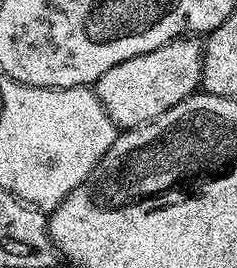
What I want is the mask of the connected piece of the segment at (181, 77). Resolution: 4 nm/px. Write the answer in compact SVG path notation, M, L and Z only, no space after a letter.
M186 35L163 47L155 47L155 51L135 55L135 59L115 63L95 83L98 101L118 130L134 129L154 121L163 111L171 111L175 103L201 89L202 52L202 42L196 36Z

